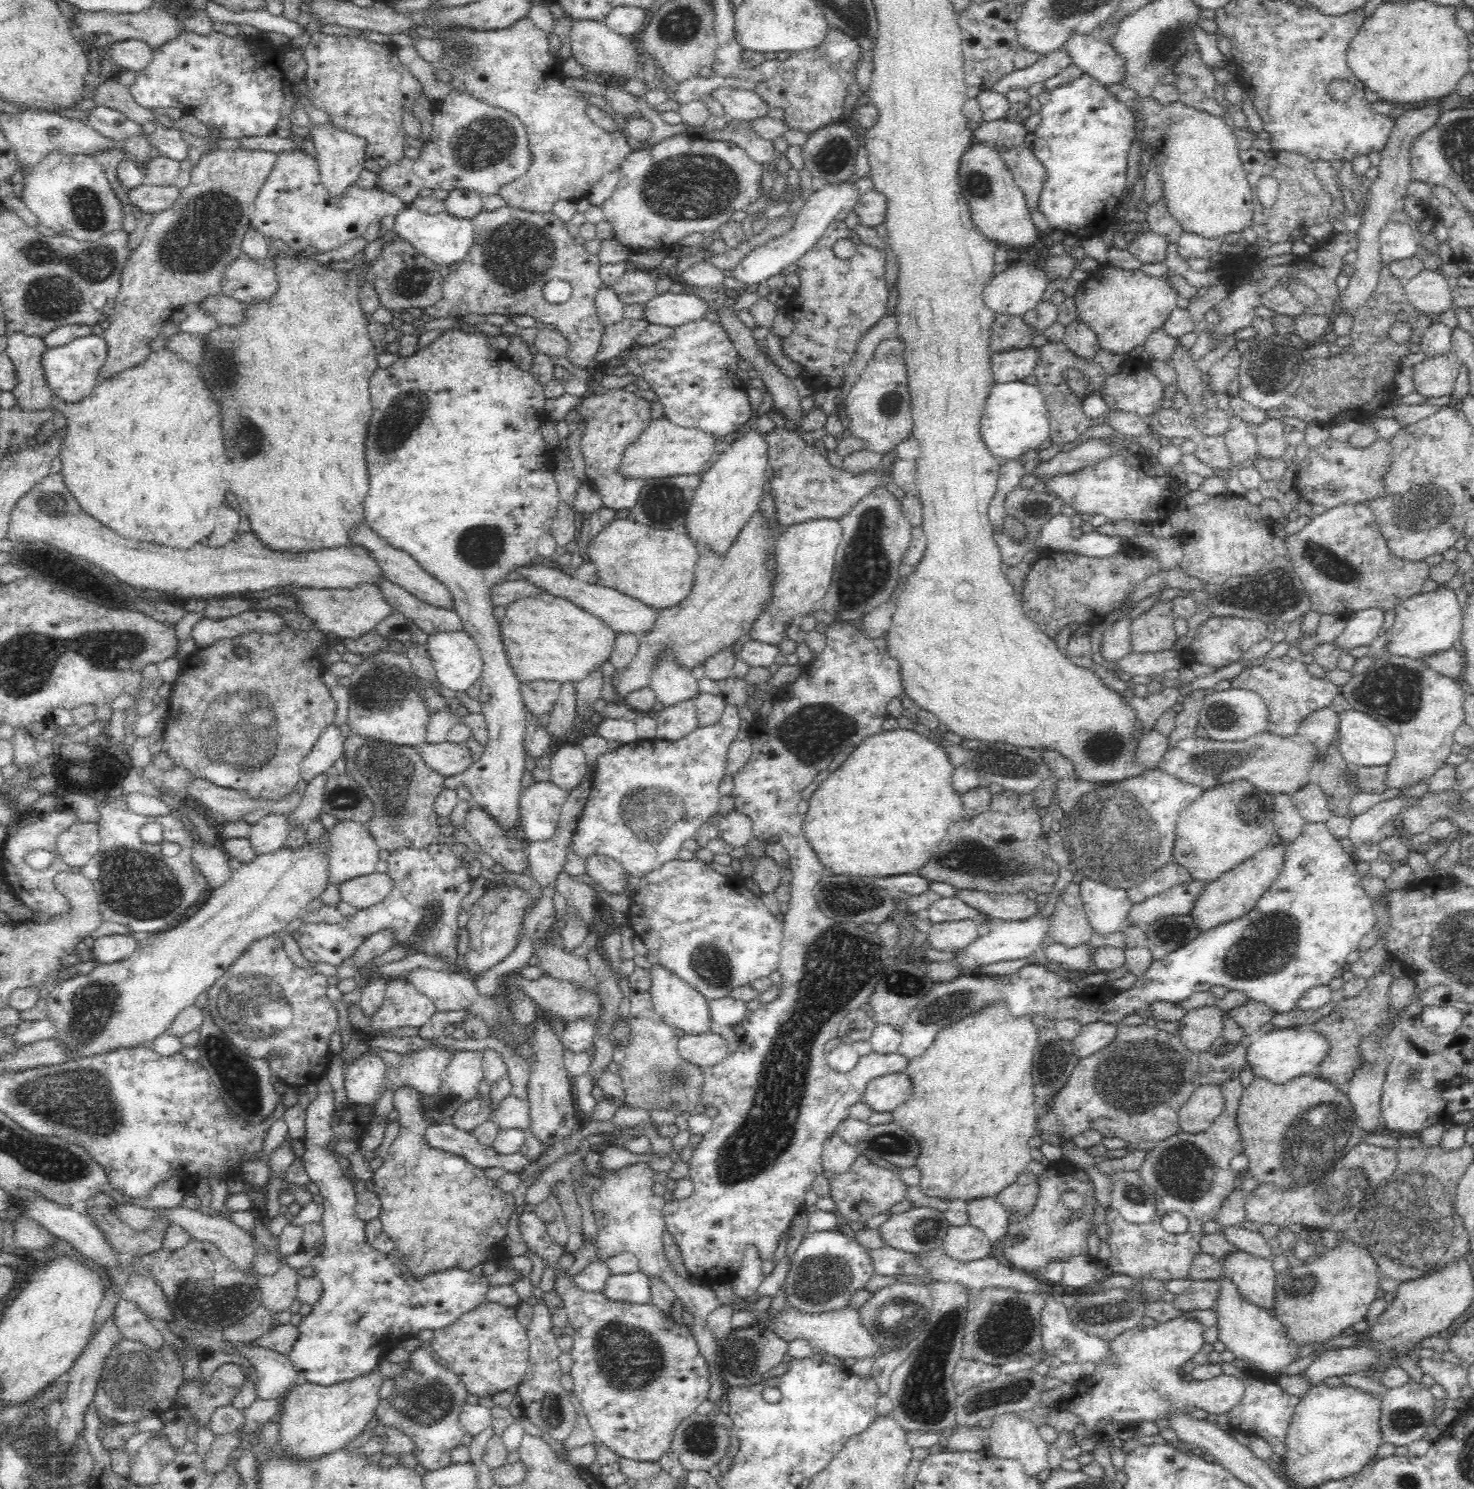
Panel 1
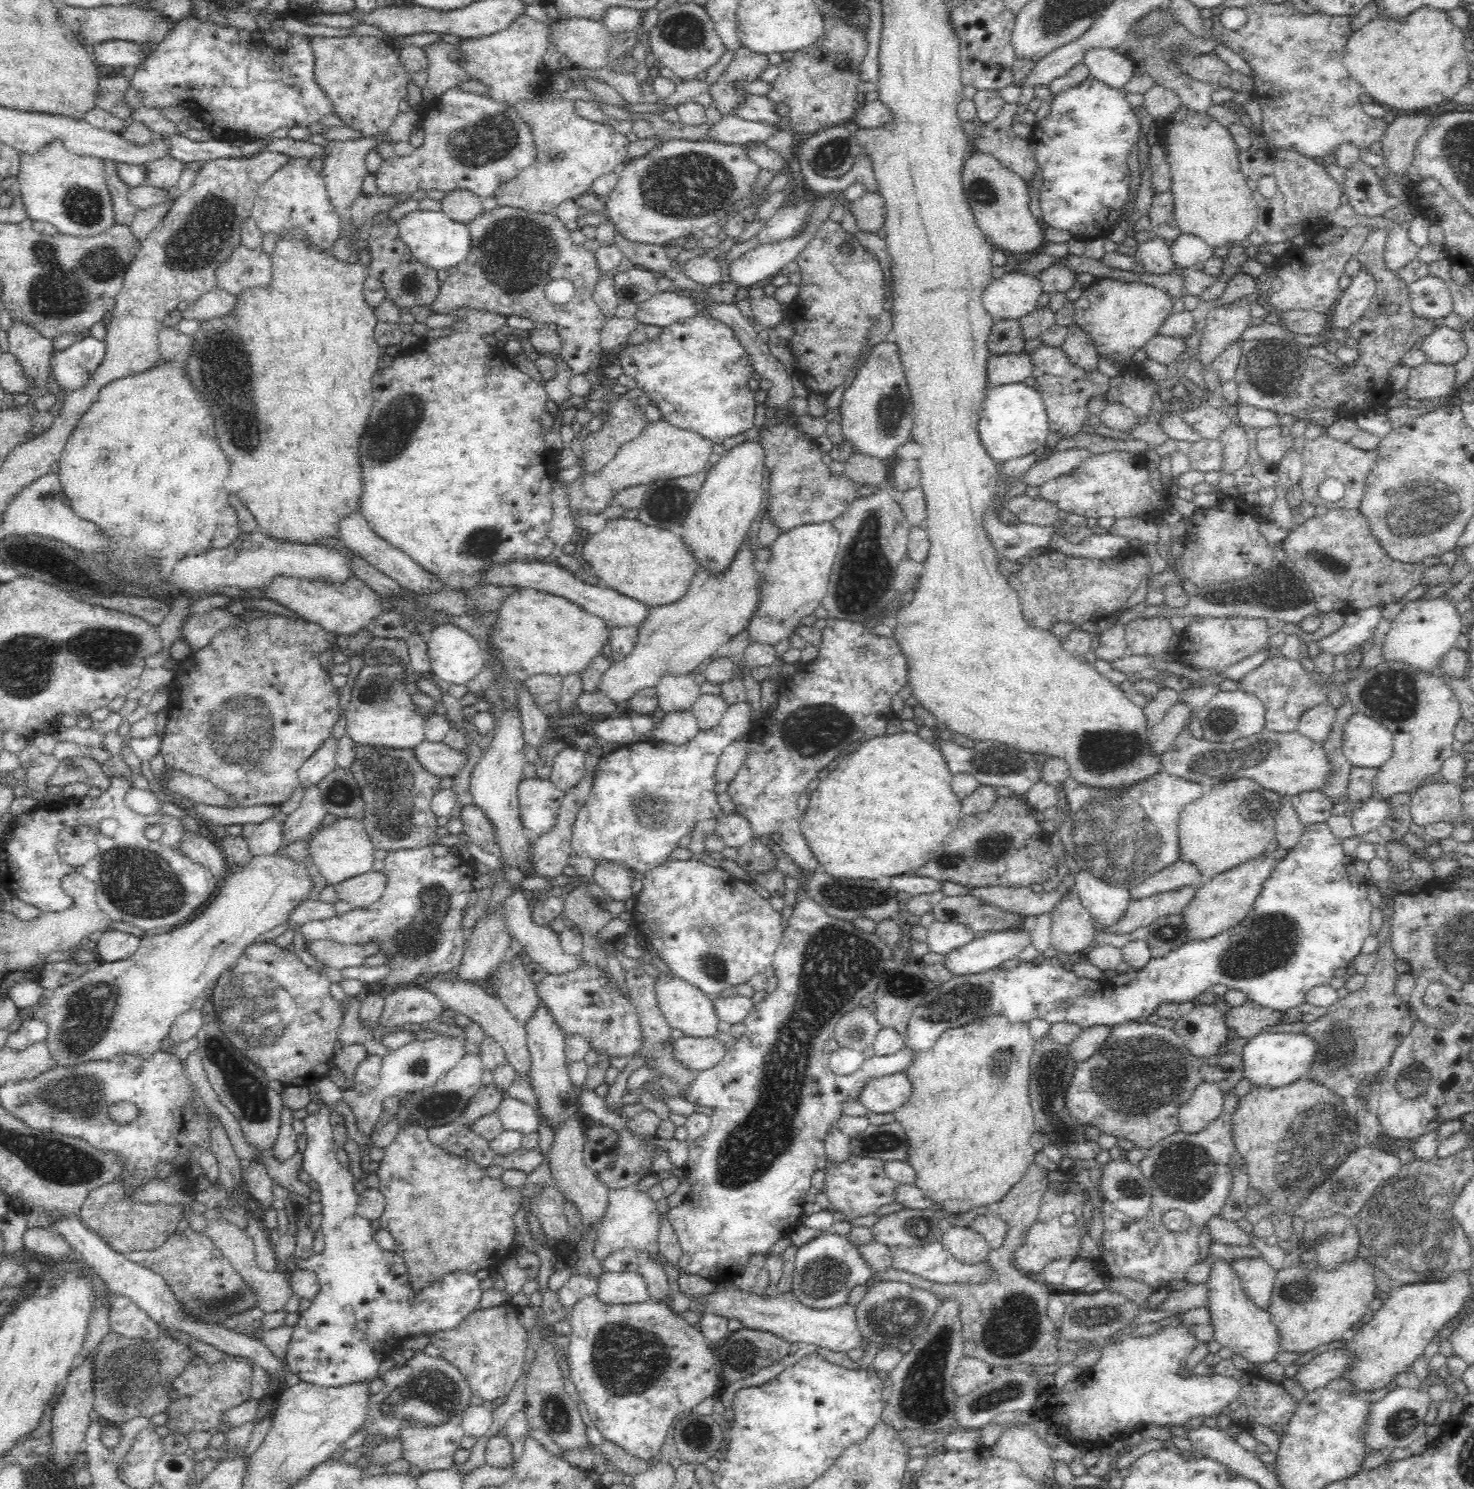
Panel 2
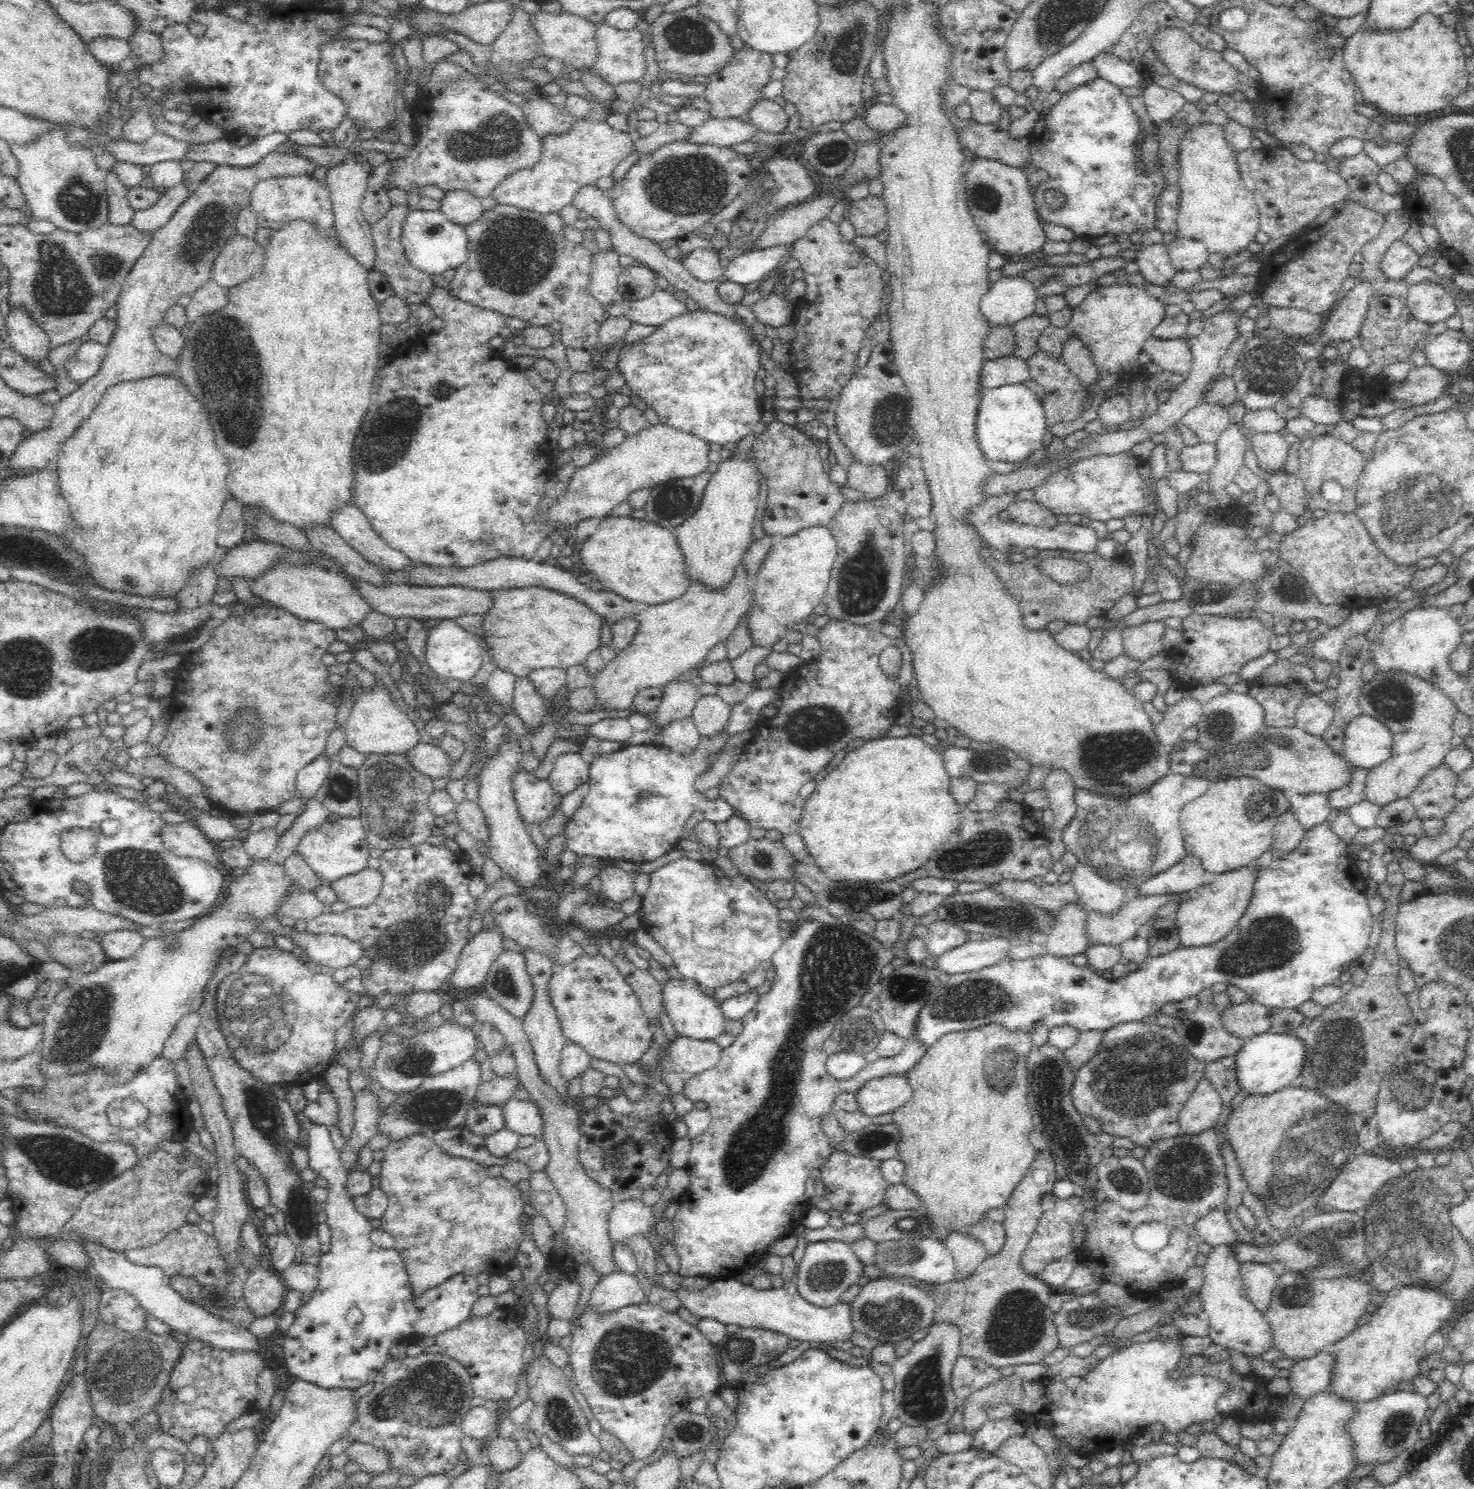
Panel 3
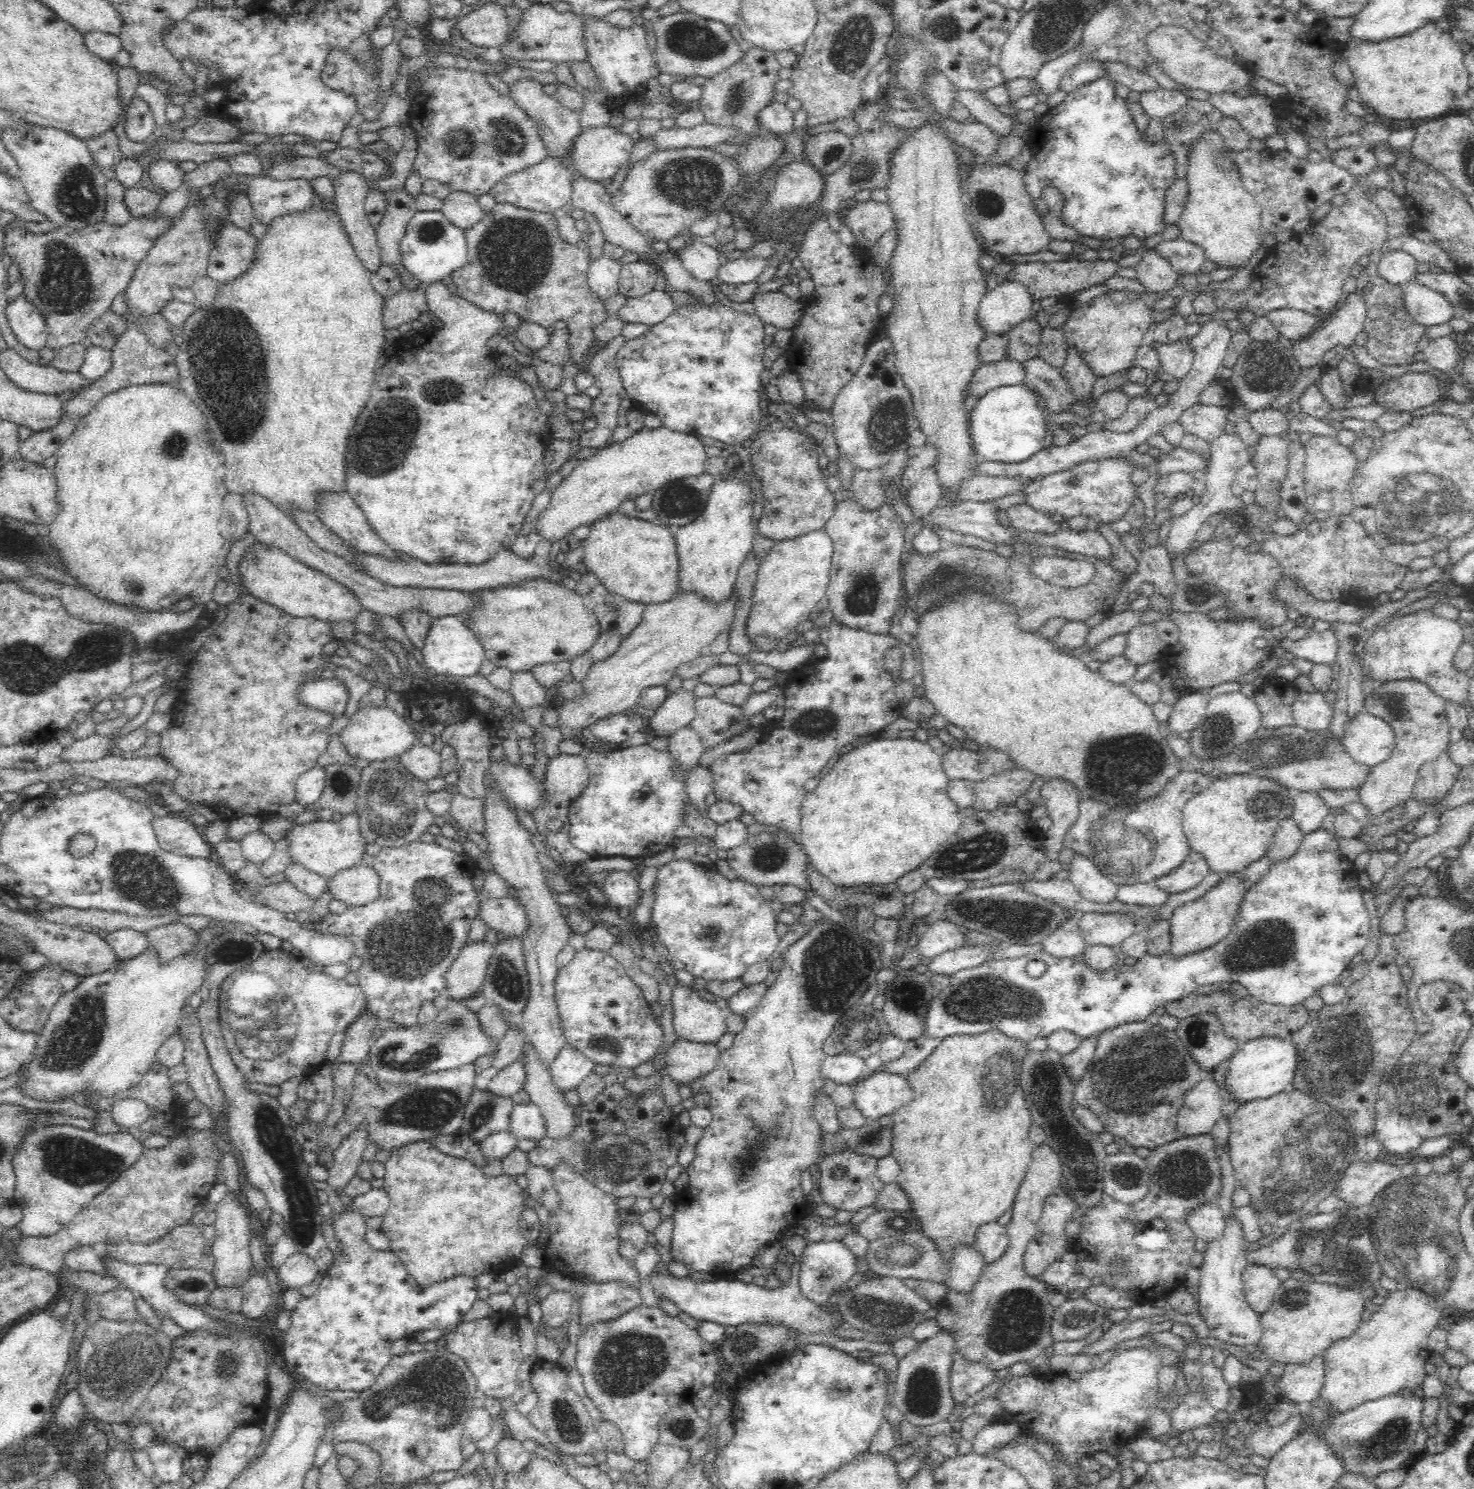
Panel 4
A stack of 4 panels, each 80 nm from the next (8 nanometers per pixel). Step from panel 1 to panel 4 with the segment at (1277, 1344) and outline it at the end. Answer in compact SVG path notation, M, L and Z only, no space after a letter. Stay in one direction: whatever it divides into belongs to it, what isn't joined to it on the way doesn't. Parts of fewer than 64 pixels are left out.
M1226 1220L1226 1228L1219 1239L1211 1240L1207 1249L1203 1252L1204 1262L1199 1269L1201 1279L1199 1282L1199 1313L1202 1314L1209 1330L1209 1336L1217 1338L1226 1344L1234 1344L1243 1350L1256 1349L1257 1342L1262 1338L1263 1328L1260 1324L1260 1313L1257 1313L1250 1303L1245 1299L1243 1289L1243 1272L1248 1265L1246 1261L1246 1250L1248 1243L1243 1237L1241 1223L1236 1220Z

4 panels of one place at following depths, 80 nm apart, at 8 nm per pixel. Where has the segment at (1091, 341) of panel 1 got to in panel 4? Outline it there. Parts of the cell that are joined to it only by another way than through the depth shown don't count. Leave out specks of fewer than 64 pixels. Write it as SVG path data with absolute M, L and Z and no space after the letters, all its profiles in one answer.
M1068 346L1066 360L1061 366L1061 371L1065 378L1068 379L1075 398L1090 402L1092 385L1096 382L1098 376L1090 370L1088 363L1083 359L1083 354L1080 354L1077 348Z

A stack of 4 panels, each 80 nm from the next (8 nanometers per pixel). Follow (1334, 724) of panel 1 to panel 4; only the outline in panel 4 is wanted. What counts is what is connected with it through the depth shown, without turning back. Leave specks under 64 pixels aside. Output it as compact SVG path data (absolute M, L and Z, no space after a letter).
M1300 690L1291 709L1294 724L1314 733L1325 732L1333 719L1332 705L1320 691Z

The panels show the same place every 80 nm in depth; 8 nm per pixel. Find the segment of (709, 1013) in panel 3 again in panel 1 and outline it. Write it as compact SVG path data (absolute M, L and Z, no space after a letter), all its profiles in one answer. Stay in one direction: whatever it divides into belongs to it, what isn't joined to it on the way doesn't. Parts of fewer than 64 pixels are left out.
M652 965L649 970L652 996L652 1005L655 1014L666 1024L681 1028L686 1033L698 1034L710 1029L711 1017L707 999L701 996L696 989L691 988L682 978L674 975L670 969L662 965Z

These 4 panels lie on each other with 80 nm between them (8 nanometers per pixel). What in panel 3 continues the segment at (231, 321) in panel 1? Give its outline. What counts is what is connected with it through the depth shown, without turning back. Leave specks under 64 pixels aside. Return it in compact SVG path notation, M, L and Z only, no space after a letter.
M212 280L201 286L189 299L184 302L184 312L187 322L194 322L197 318L212 314L225 307L228 293L216 281Z

